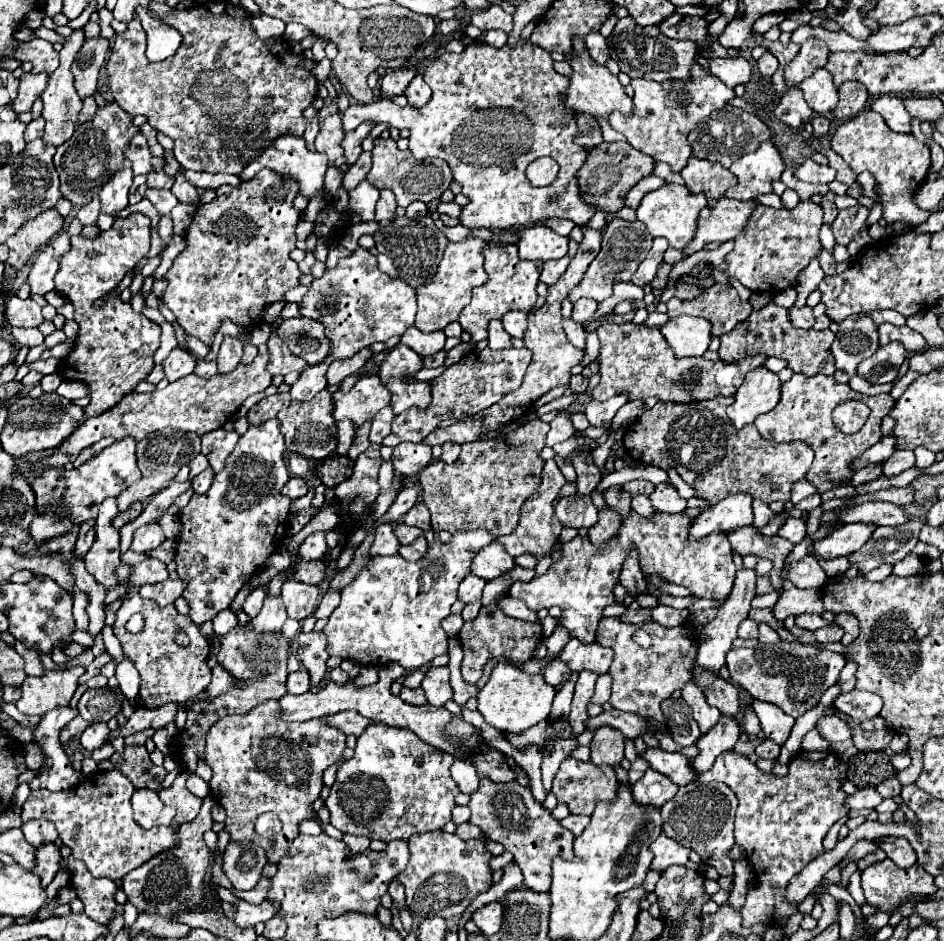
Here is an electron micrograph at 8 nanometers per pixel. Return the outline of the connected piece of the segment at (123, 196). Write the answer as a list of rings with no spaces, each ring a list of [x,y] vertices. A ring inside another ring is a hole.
[[[129,159],[123,161],[123,169],[119,169],[117,173],[111,175],[111,179],[101,187],[101,211],[115,215],[121,209],[125,209],[127,203],[127,195],[129,189],[133,185],[133,171],[131,171],[131,163]]]

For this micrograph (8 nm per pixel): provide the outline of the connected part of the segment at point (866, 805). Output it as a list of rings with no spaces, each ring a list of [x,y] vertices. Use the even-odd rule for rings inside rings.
[[[865,787],[865,789],[859,789],[855,795],[847,797],[847,807],[857,809],[857,811],[875,809],[881,801],[883,801],[883,797],[877,793],[875,787]]]

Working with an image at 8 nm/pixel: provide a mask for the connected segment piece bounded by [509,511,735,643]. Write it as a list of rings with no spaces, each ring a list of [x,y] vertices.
[[[631,511],[621,519],[619,533],[615,539],[605,543],[605,547],[593,545],[587,537],[575,537],[561,547],[561,559],[555,561],[545,575],[537,575],[529,583],[513,583],[509,595],[523,599],[529,609],[549,609],[553,605],[561,607],[565,613],[567,631],[571,637],[581,639],[581,643],[593,643],[595,631],[601,621],[601,613],[607,605],[613,603],[613,589],[619,583],[621,565],[627,559],[629,551],[635,549],[639,555],[639,565],[645,577],[659,577],[661,581],[683,585],[691,589],[695,597],[715,599],[717,607],[727,599],[733,579],[735,563],[731,559],[731,545],[727,533],[713,533],[699,541],[689,541],[687,533],[693,523],[693,517],[685,513],[665,515],[653,513],[651,517],[641,517]]]

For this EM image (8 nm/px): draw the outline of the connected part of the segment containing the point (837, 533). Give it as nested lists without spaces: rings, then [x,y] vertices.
[[[847,523],[835,529],[829,537],[815,541],[815,555],[823,559],[847,557],[859,551],[867,543],[867,539],[873,535],[875,529],[877,525],[873,523]]]

